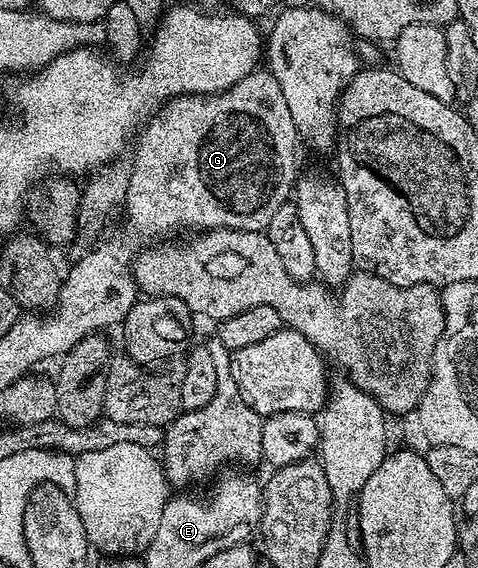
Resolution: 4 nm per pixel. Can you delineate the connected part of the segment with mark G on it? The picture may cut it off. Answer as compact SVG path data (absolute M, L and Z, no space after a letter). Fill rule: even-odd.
M253 70L245 77L241 77L237 85L233 85L227 91L218 91L215 95L188 95L165 103L146 120L145 126L138 132L138 139L139 144L135 147L135 156L131 159L131 167L129 166L128 193L125 202L127 227L135 239L159 241L162 240L159 239L162 235L175 235L179 230L191 231L187 233L206 233L221 229L263 231L269 225L269 221L273 221L273 213L277 213L277 209L281 209L281 205L292 198L297 180L297 170L295 171L297 136L293 116L289 114L289 105L285 105L285 93L281 93L281 85L277 85L277 77L273 77L270 70Z

